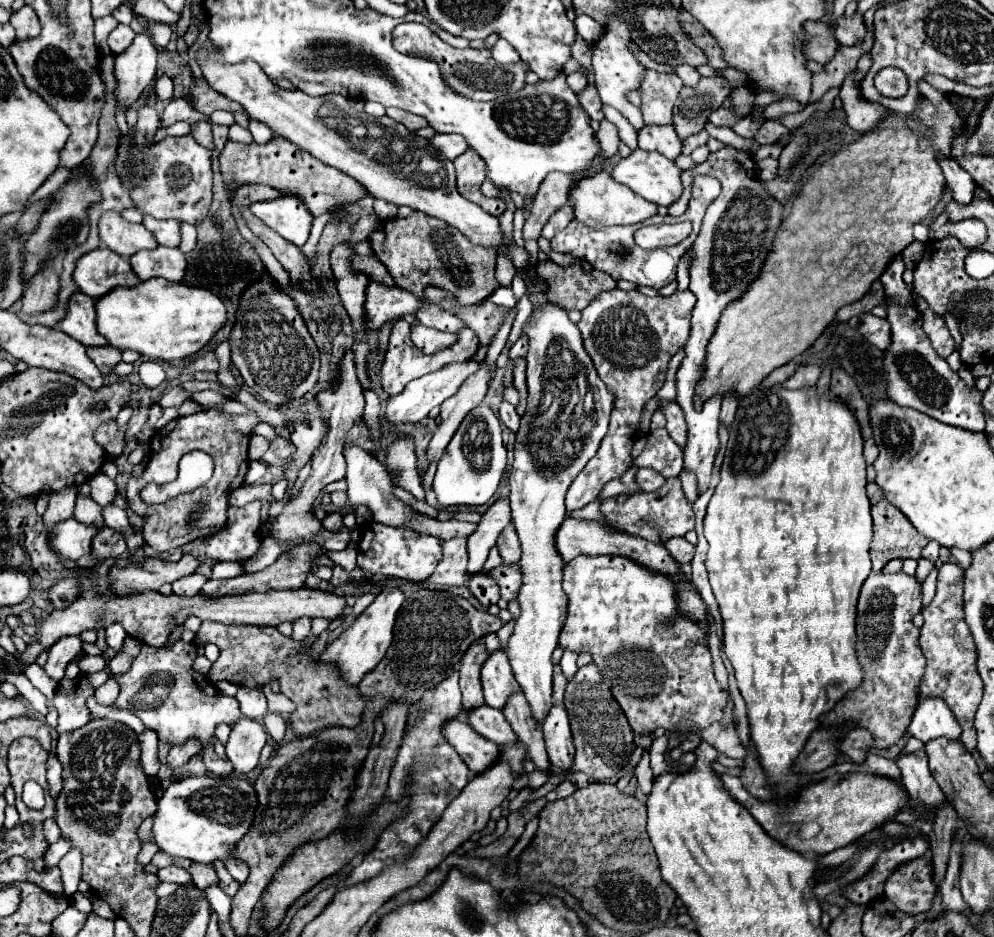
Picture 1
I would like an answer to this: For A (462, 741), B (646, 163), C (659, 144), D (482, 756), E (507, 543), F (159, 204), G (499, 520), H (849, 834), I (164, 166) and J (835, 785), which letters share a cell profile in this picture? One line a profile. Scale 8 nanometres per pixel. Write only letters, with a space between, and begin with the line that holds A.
A D
B
C
E
F I
G
H J

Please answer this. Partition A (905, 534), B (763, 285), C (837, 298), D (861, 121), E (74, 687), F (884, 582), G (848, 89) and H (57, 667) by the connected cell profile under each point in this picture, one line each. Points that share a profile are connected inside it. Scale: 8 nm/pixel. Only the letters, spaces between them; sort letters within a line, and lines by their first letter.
A
B C
D G
E
F
H

